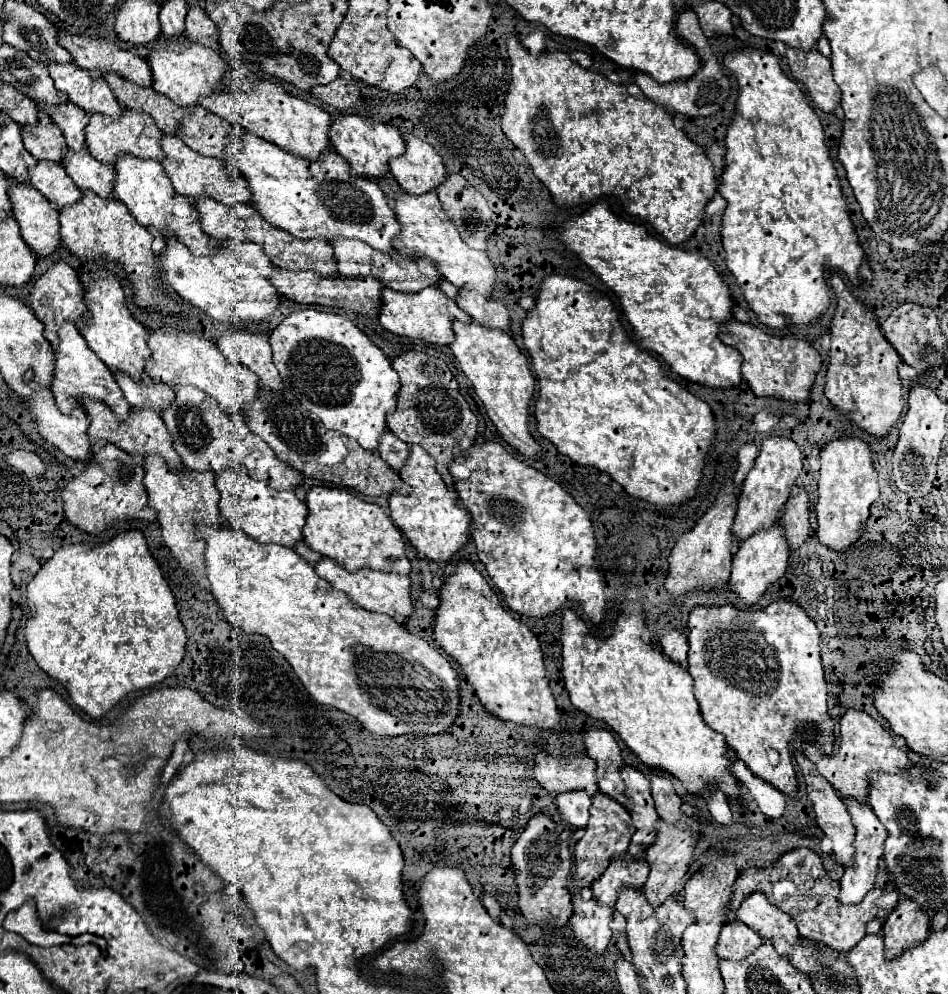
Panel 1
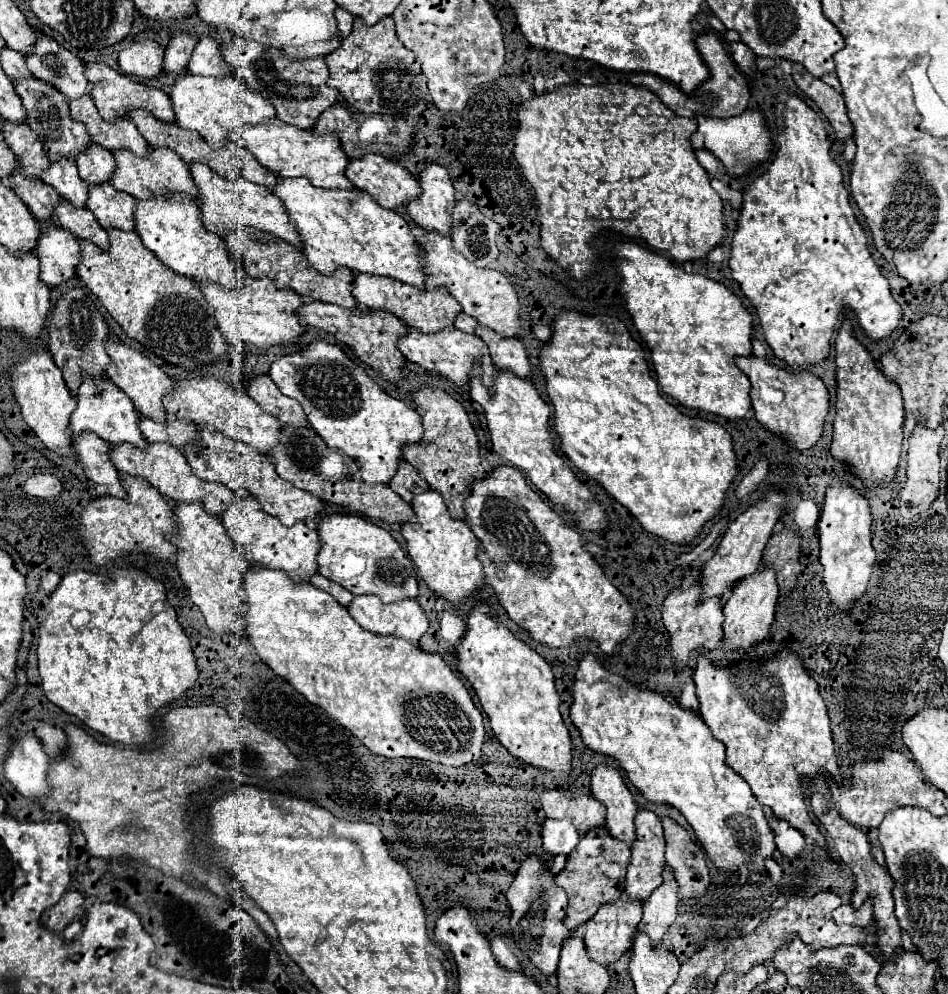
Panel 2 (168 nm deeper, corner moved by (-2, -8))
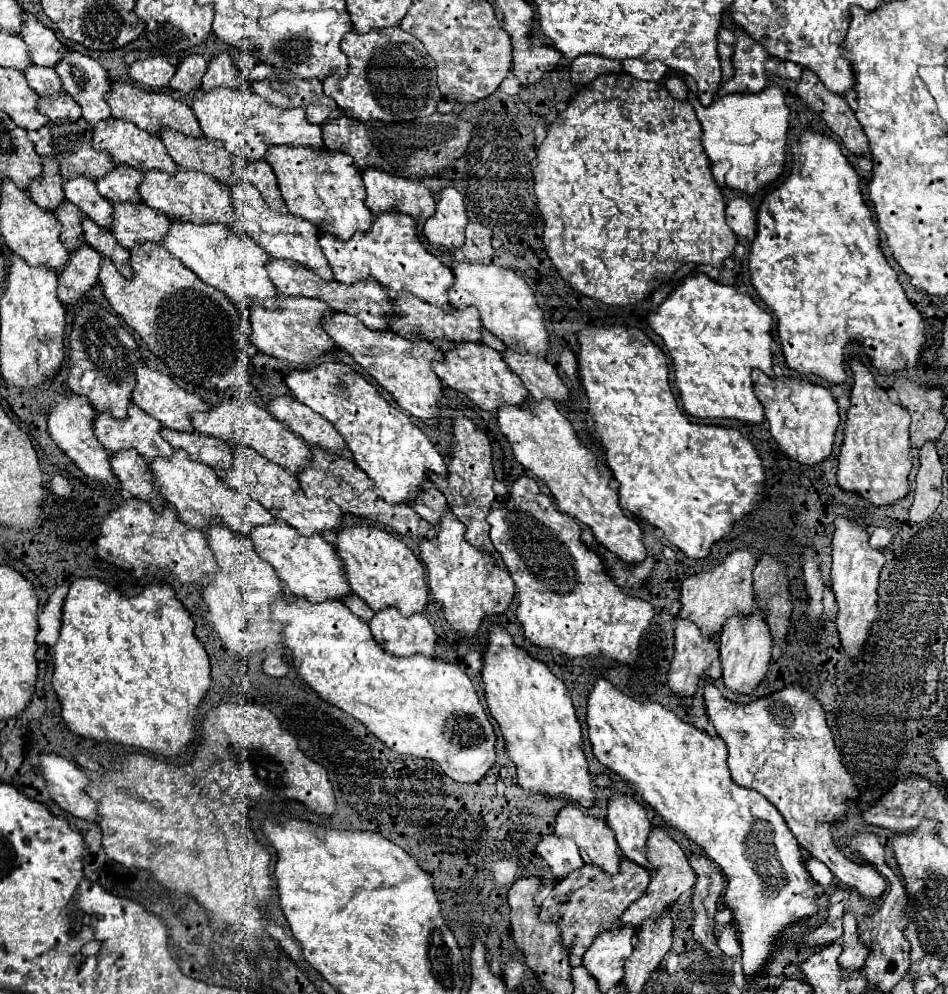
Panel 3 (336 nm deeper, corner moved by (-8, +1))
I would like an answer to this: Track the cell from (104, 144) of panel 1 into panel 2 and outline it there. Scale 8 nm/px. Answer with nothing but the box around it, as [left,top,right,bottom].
[111,148,199,200]

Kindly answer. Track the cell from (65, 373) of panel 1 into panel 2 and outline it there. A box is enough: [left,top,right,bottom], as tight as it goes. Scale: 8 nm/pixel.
[71,376,147,448]

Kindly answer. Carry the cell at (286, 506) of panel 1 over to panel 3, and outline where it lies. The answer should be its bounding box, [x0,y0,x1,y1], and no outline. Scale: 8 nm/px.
[251,519,351,601]

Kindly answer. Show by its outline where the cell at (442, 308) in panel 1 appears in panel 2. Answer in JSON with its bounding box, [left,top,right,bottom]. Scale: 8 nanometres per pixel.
[397,326,497,394]

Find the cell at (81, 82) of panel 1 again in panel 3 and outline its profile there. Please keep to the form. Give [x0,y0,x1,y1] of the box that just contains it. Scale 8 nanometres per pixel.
[91,119,177,171]

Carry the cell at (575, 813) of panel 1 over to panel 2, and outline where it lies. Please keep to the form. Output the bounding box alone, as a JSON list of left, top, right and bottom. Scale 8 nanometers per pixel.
[541,820,579,856]

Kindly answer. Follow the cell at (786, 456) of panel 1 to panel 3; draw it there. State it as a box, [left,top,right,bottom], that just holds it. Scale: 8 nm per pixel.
[679,547,757,635]

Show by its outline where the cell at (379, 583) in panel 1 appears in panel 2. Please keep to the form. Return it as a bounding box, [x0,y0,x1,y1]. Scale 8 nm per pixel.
[349,596,429,644]

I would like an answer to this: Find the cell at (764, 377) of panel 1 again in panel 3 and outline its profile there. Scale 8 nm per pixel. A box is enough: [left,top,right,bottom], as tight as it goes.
[753,371,839,465]

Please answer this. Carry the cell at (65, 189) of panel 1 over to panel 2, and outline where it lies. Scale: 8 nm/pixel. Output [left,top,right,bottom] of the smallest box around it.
[55,198,109,250]

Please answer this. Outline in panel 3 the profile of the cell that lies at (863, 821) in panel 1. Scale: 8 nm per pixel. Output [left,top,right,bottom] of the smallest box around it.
[839,911,867,971]

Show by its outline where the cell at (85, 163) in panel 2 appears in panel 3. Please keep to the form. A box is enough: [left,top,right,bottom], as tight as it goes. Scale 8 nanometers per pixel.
[95,163,141,203]

